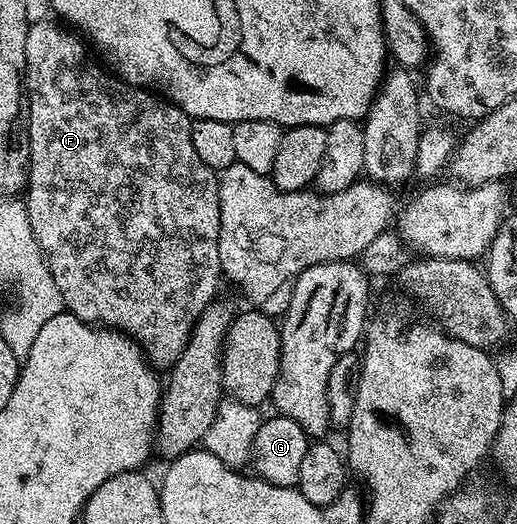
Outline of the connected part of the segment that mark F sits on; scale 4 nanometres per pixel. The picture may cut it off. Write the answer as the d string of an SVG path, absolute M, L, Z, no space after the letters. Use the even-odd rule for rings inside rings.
M35 19L24 42L26 59L24 100L28 105L30 134L30 177L26 179L24 203L28 210L28 222L32 226L32 234L36 234L36 242L40 246L42 257L50 267L56 286L60 286L65 311L71 312L85 324L101 326L133 336L135 342L145 352L146 359L155 369L169 370L180 358L180 354L184 354L184 346L188 346L188 338L200 314L204 314L204 310L219 295L218 283L223 283L224 280L218 249L220 242L218 176L215 169L205 164L200 159L200 154L196 154L196 146L192 146L190 129L192 120L187 109L179 108L177 104L159 98L149 90L126 83L125 79L111 74L105 67L97 68L86 53L87 45L73 31L67 30L53 19L50 20Z

